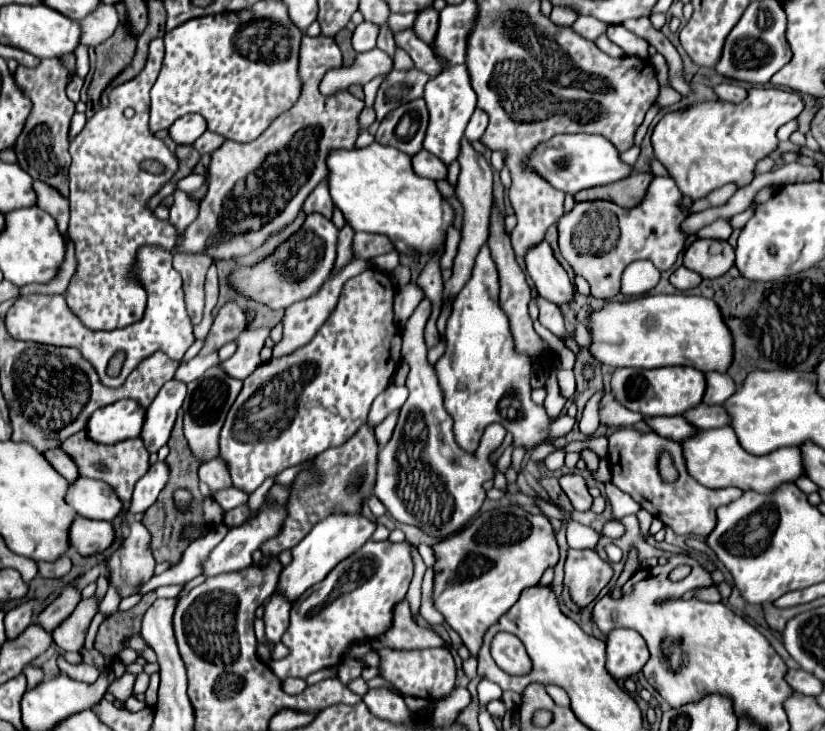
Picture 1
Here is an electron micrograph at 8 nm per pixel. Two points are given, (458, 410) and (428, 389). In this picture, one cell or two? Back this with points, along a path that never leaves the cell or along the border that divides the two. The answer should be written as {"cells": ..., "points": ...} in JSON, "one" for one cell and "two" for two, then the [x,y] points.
{"cells":"two","points":[[434,366],[434,371],[442,390],[443,406],[449,413],[449,416],[453,418],[455,442],[464,450]]}

